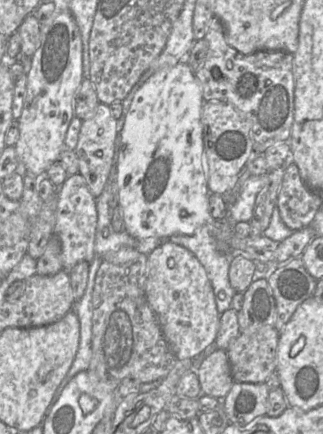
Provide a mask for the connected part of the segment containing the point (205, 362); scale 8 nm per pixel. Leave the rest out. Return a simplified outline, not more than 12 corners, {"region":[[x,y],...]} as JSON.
{"region":[[227,350],[202,355],[201,395],[224,399],[235,383]]}

